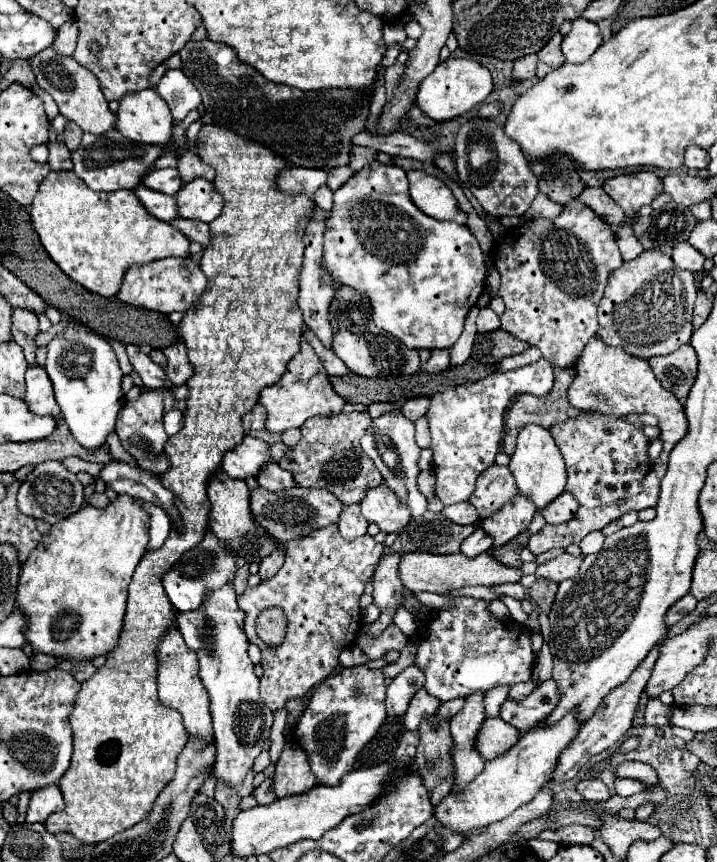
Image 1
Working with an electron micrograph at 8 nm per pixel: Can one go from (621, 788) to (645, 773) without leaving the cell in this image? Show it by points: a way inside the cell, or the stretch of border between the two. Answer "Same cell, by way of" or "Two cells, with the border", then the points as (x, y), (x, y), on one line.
Two cells, with the border (617, 779), (631, 779), (634, 781), (638, 781), (638, 783), (643, 784), (644, 791)

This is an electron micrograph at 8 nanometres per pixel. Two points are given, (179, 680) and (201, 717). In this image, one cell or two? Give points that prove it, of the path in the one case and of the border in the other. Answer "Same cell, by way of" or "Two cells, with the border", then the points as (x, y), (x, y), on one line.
Same cell, by way of (186, 699)

